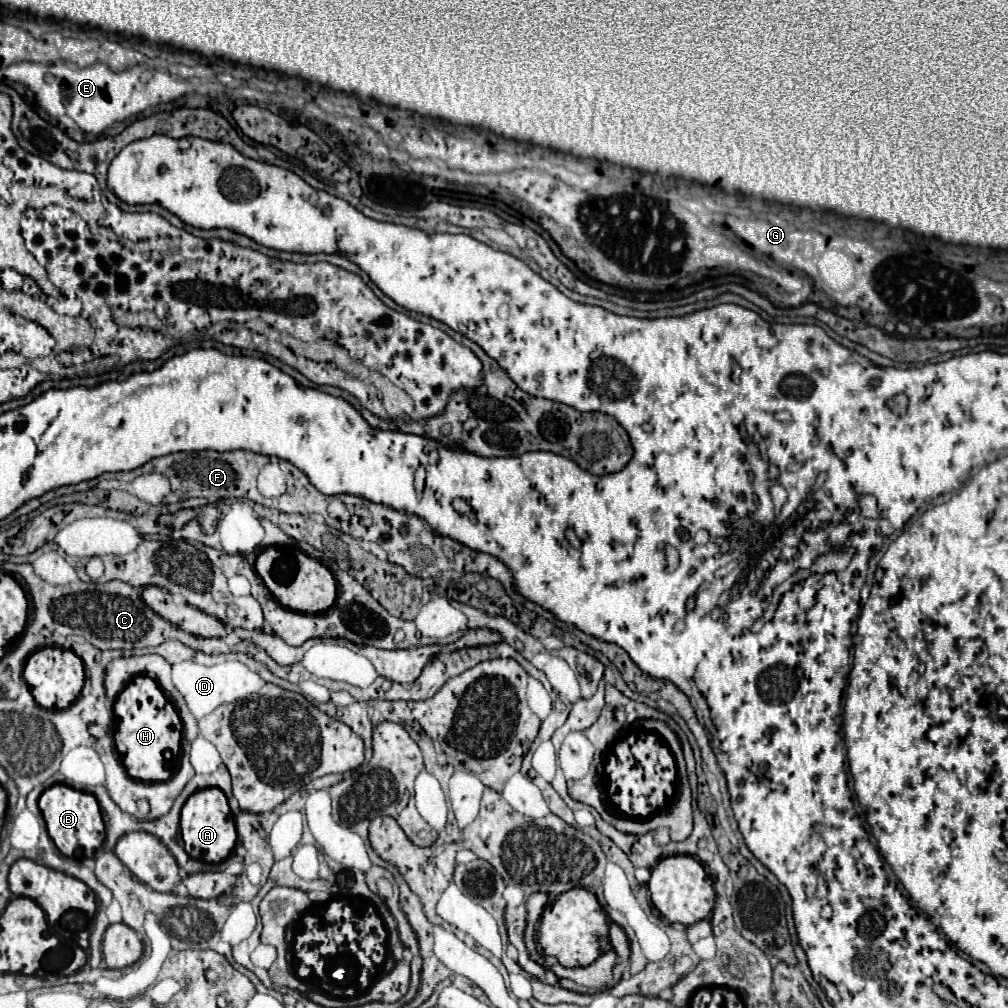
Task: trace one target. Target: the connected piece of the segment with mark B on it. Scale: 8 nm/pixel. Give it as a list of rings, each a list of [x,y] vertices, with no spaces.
[[[52,784],[40,796],[40,810],[46,820],[46,828],[56,848],[72,860],[92,858],[94,852],[104,842],[104,822],[100,814],[100,806],[92,794],[78,792],[66,784]]]

